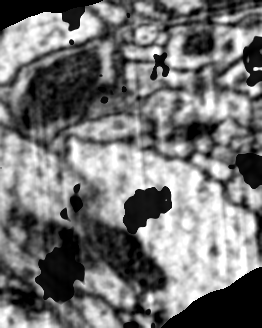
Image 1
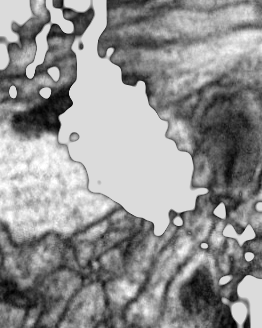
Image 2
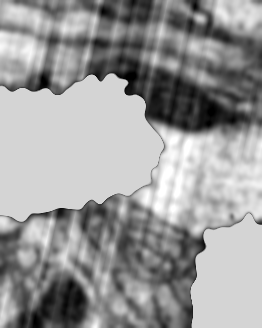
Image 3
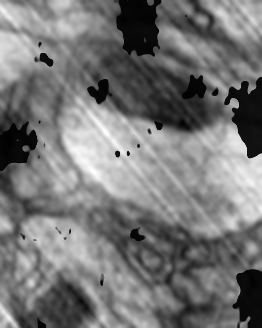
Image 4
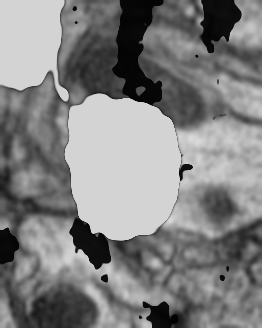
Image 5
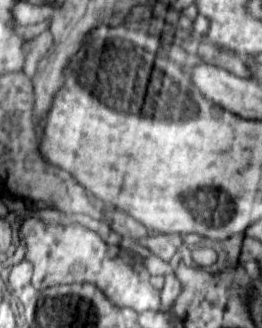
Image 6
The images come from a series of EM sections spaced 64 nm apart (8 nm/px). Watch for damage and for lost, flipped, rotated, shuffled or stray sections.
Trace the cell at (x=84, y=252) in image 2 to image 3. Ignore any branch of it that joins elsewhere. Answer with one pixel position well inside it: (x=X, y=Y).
(x=173, y=250)

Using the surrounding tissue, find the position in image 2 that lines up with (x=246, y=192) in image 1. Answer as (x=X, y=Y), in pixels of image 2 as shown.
(x=50, y=250)

